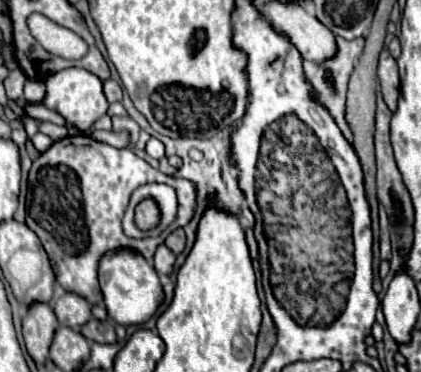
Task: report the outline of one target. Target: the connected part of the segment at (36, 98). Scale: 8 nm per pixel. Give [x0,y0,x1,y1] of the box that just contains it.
[23,80,45,102]

